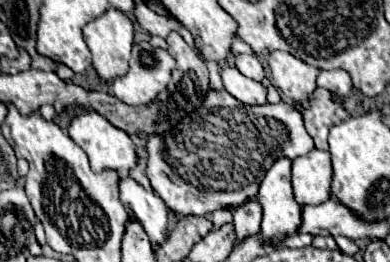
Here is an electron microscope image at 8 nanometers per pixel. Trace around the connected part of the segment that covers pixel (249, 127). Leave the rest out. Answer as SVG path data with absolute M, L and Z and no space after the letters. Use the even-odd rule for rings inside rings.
M209 90L207 98L203 98L203 106L199 110L193 110L171 130L169 134L153 134L147 138L147 178L153 186L153 190L163 198L167 208L175 216L207 216L213 210L219 208L237 208L243 202L257 196L259 182L263 180L267 168L273 164L273 160L287 156L297 158L307 152L311 152L313 140L307 134L303 126L301 112L295 110L287 102L279 104L263 104L263 106L245 106L239 102L235 104L233 96L225 90Z

